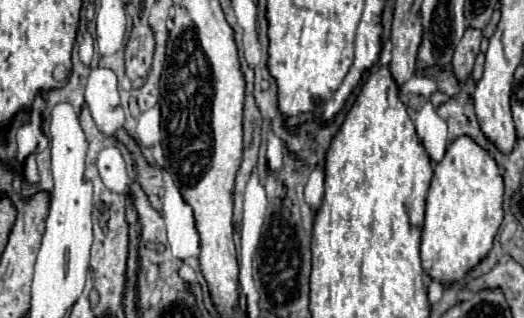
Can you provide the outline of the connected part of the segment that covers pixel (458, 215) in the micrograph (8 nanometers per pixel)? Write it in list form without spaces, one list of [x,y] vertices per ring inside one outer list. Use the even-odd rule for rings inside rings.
[[[463,134],[449,144],[443,160],[435,164],[435,174],[427,194],[427,212],[421,238],[423,268],[429,272],[431,278],[439,280],[443,286],[447,286],[451,280],[459,280],[471,266],[475,266],[491,250],[501,220],[503,220],[503,180],[499,174],[499,166],[489,150],[481,148],[471,136]]]

